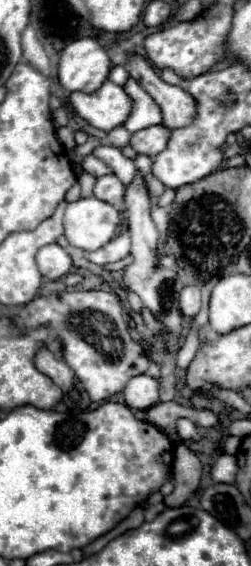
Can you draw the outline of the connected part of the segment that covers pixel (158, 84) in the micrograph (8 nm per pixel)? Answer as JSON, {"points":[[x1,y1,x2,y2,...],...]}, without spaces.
{"points":[[130,56,130,76,136,78,160,106,164,126,174,130,188,126,196,118,194,98,180,86,166,84,142,56]]}

